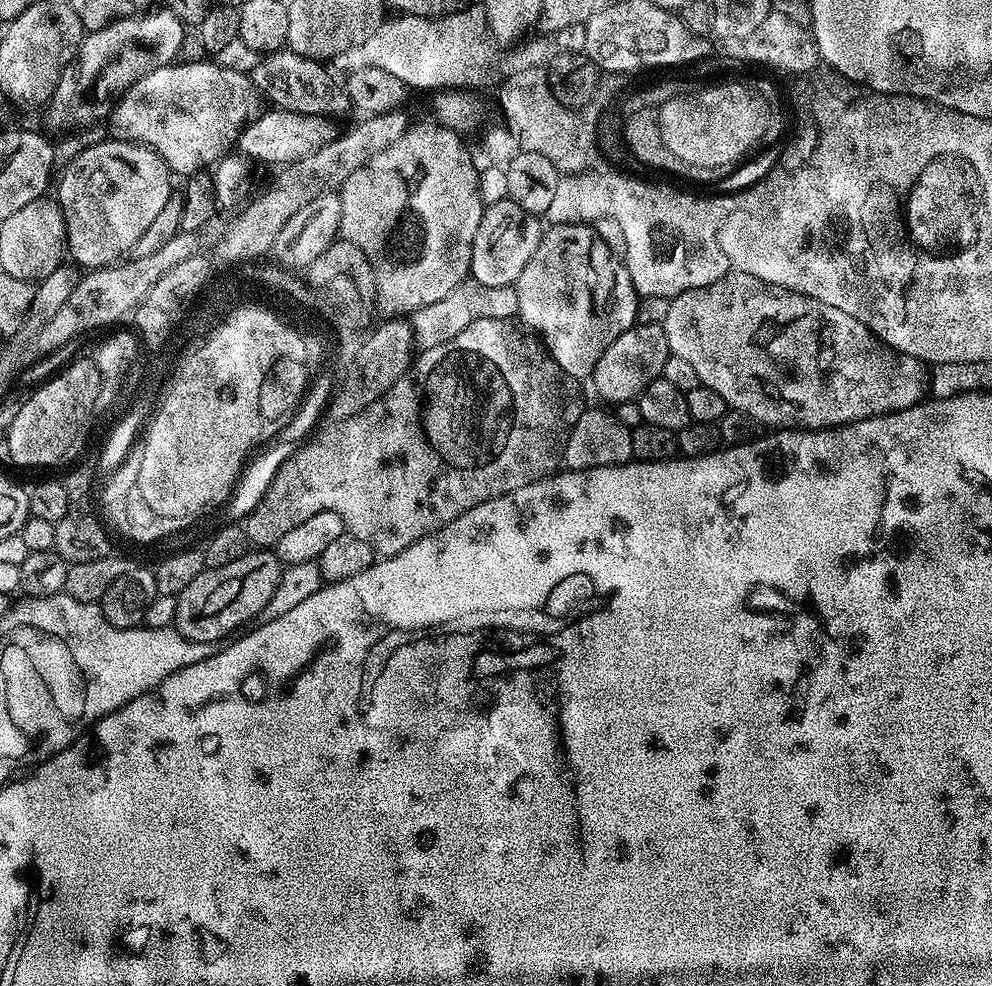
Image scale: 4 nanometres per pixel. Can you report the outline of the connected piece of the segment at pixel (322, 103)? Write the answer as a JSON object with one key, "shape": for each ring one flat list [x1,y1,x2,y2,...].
{"shape":[[287,50,261,55,259,62,252,67,251,78,265,101,273,100,281,112,297,112,311,116,334,118,338,112,349,111,348,93,332,81,325,65,319,60,311,60,302,54]]}

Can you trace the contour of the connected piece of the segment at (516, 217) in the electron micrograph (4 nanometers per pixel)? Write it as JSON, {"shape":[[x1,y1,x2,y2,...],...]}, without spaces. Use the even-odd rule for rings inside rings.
{"shape":[[503,200,487,205,482,214,482,222,478,222,478,234,474,234,472,243,472,257,470,258,471,279,482,282,482,286,513,286,518,274,526,270,526,262,534,258,534,250,538,250,538,242,542,235,541,221,530,215,522,206,518,206,513,200]]}

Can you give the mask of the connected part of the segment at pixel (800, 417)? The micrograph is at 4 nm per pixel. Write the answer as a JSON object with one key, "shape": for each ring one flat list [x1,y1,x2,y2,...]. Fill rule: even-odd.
{"shape":[[729,270,718,282,710,282,710,286,702,286,698,290,686,290,670,299,670,311,664,319,664,333,668,343,668,351,673,356,690,362,690,367,698,373,701,385,722,394,729,409,754,418,761,426,772,430,819,430,822,428,838,428,842,424,853,424,859,420,868,420,872,416,885,416,888,412,901,412,910,406,921,403,928,389,929,369,924,361,910,354,902,354,889,344,884,344,858,318,850,318,843,310,834,306,826,306,826,302,818,302,818,298,806,298,794,290,786,290,782,286,774,286,762,282,762,278,754,278,754,274]]}

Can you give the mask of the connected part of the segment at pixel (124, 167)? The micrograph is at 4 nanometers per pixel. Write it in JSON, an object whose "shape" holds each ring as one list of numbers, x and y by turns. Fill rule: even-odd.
{"shape":[[107,139,101,144,82,149,69,162,68,169,60,176,60,189,54,193,66,222,67,255,84,270,107,268,109,264,123,261,154,223,162,206,166,206,166,198,174,194,173,177,164,165,163,158,156,152,147,146,132,144,129,140]]}

